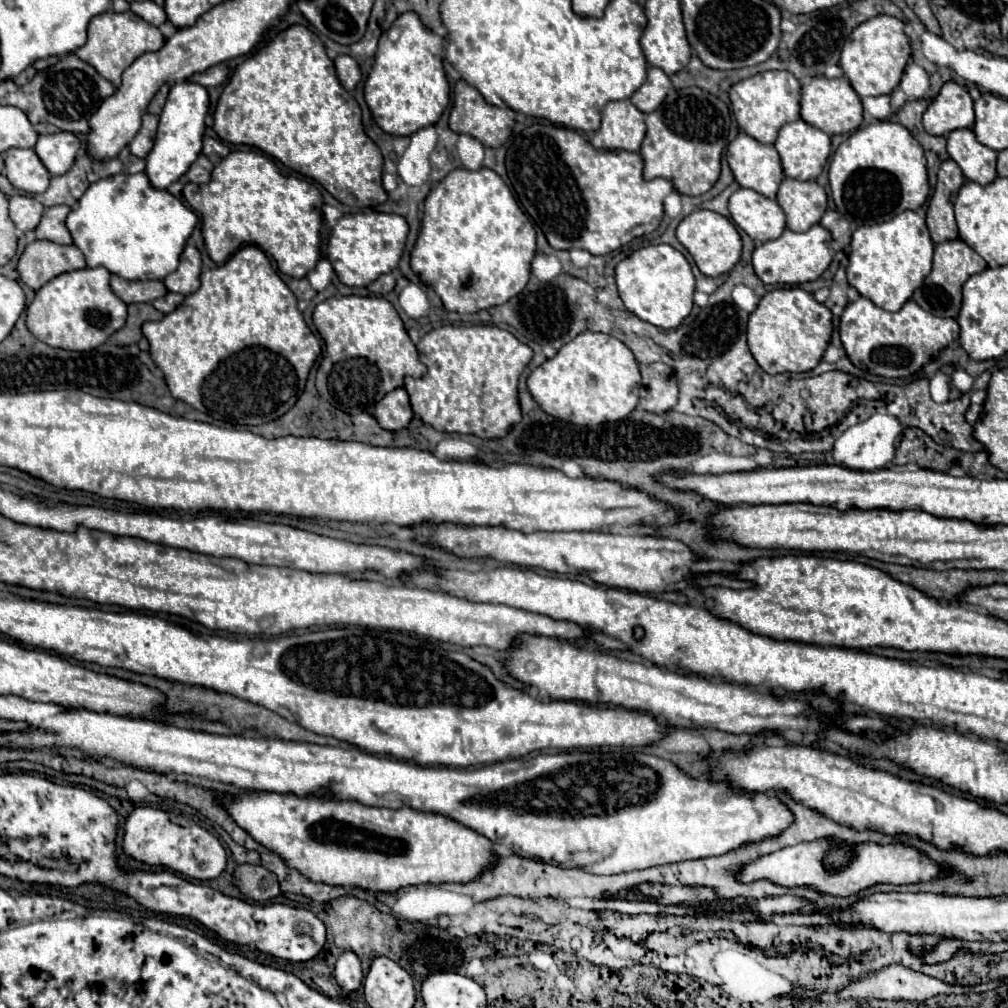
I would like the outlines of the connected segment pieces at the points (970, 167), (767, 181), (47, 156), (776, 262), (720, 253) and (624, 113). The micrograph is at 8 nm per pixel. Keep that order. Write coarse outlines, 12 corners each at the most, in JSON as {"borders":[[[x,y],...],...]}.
{"borders":[[[970,128],[948,134],[948,154],[978,184],[996,178],[996,152]],[[740,132],[726,160],[742,188],[776,198],[784,174],[772,144]],[[72,132],[42,134],[34,152],[50,174],[66,174],[80,146]],[[784,228],[756,246],[764,284],[804,284],[832,262],[830,232]],[[698,208],[676,238],[706,276],[720,276],[740,260],[734,224]],[[630,100],[608,102],[590,144],[638,152],[644,114]]]}

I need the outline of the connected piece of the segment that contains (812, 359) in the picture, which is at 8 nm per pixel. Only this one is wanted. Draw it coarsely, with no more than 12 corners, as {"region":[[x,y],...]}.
{"region":[[802,288],[766,292],[748,346],[768,372],[808,372],[832,312]]}

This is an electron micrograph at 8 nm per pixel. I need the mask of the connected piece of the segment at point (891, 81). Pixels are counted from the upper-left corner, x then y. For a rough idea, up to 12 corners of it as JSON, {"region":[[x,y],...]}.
{"region":[[880,14],[848,36],[840,68],[856,94],[890,94],[910,44]]}

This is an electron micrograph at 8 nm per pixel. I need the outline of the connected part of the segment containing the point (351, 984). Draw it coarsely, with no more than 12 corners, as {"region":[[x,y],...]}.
{"region":[[354,952],[340,954],[334,978],[346,992],[360,988],[362,968]]}

